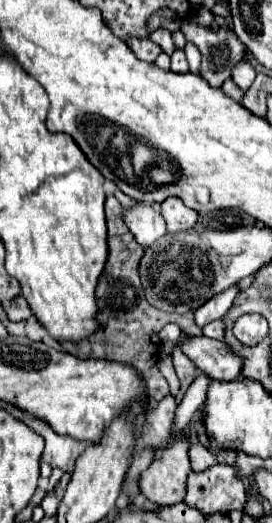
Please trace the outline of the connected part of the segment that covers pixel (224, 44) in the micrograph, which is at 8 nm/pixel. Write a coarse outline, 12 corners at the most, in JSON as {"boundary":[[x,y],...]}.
{"boundary":[[183,25],[201,51],[199,75],[215,89],[245,47],[229,27]]}

